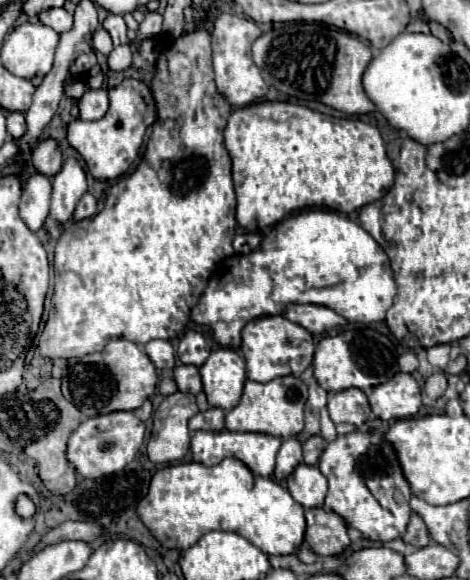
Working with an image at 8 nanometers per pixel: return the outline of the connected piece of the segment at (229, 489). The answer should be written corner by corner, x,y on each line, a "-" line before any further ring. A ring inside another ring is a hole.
235,457
223,459
219,465
205,467
201,463
189,461
179,465
169,465
151,477
149,491
141,503
137,503
137,517
151,531
151,535
165,549
189,549
197,539
209,531
233,531
249,539
265,555
291,555
303,543
305,535
305,509
273,479
255,475
245,463

